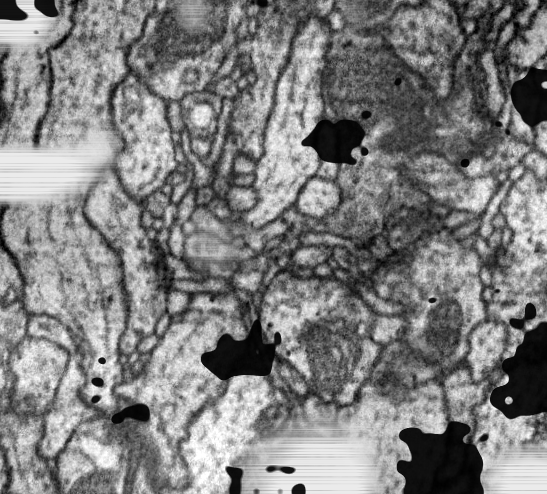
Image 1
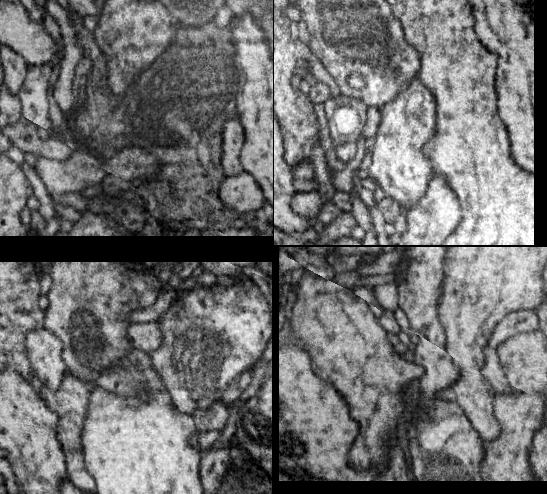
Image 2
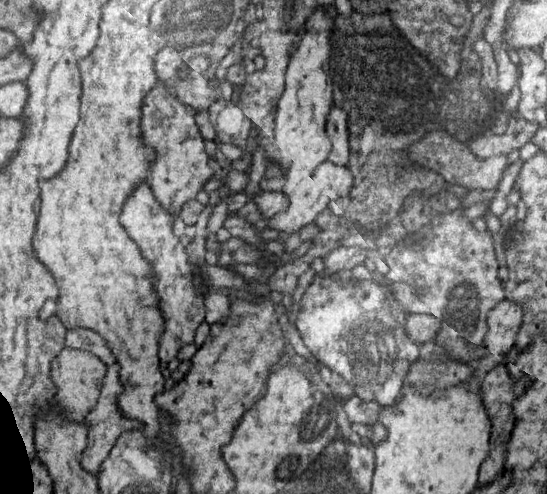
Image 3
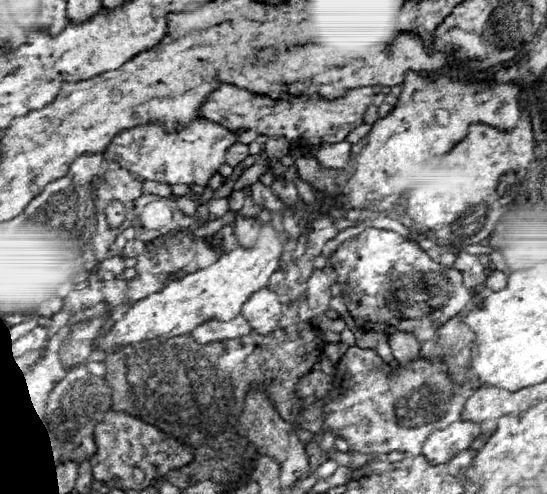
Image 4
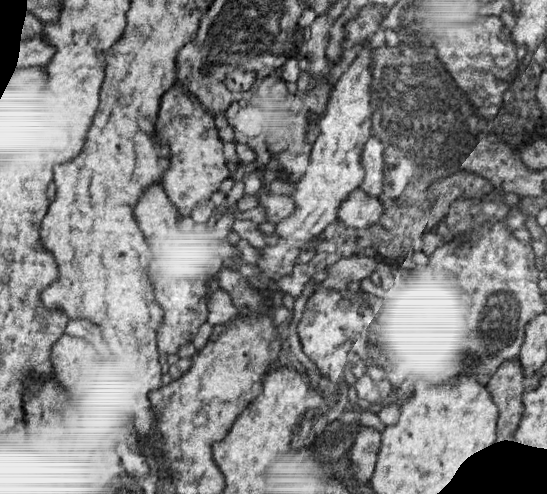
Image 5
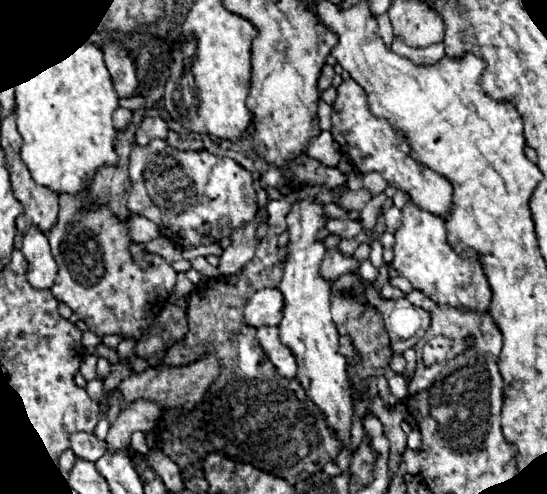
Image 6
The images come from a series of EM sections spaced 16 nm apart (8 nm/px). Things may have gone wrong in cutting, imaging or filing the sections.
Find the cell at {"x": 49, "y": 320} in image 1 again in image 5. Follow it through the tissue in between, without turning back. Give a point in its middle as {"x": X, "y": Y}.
{"x": 85, "y": 329}

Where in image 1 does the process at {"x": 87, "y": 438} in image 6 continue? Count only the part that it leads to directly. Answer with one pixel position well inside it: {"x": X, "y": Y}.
{"x": 535, "y": 160}

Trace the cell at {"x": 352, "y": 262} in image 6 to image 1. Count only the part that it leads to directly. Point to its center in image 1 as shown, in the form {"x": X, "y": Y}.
{"x": 241, "y": 198}

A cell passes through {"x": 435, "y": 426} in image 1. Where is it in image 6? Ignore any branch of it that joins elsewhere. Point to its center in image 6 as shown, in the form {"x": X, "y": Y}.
{"x": 64, "y": 96}

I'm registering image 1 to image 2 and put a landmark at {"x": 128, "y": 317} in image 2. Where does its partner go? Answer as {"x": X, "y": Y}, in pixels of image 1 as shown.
{"x": 402, "y": 310}

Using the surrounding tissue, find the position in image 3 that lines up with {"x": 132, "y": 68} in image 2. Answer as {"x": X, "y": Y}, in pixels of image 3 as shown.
{"x": 436, "y": 52}

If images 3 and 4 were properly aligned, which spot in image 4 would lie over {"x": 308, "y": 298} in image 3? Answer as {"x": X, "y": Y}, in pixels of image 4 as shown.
{"x": 348, "y": 246}

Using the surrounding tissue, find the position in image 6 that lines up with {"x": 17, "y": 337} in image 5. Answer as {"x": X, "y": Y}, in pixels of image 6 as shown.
{"x": 478, "y": 13}

